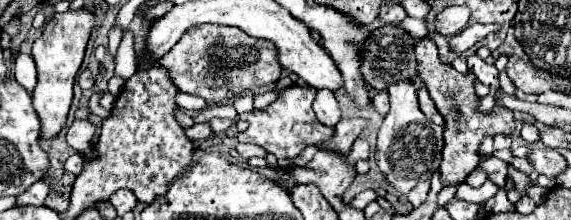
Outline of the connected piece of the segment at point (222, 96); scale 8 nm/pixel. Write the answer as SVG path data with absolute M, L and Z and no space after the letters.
M197 25L185 33L179 43L159 61L173 73L175 85L189 95L199 95L207 103L225 105L243 91L273 87L281 77L277 47L229 25Z

